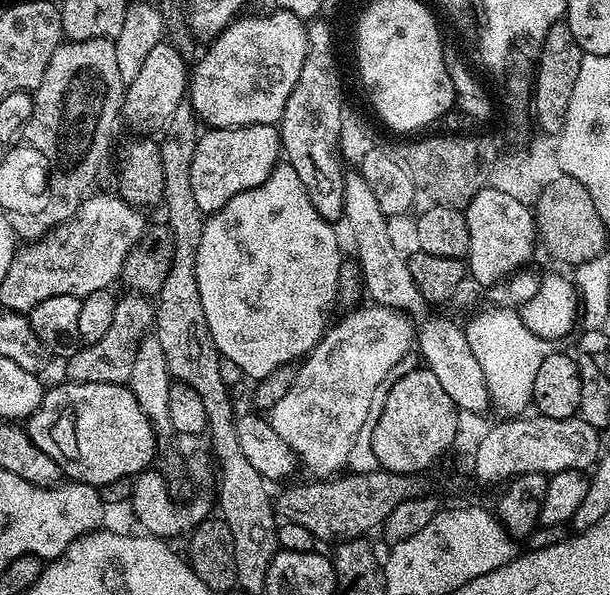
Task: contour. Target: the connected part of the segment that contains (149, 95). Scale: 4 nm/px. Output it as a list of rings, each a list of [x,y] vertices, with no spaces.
[[[164,42],[153,46],[153,51],[145,57],[141,65],[141,72],[137,78],[133,78],[127,85],[123,94],[122,119],[128,120],[135,128],[155,128],[166,124],[168,117],[173,114],[177,104],[184,100],[189,90],[189,64],[183,61],[184,53],[170,42]]]

